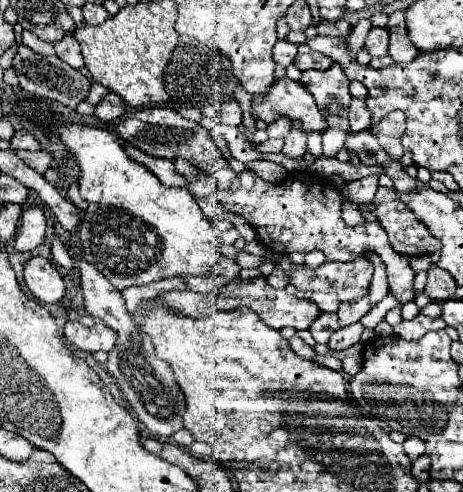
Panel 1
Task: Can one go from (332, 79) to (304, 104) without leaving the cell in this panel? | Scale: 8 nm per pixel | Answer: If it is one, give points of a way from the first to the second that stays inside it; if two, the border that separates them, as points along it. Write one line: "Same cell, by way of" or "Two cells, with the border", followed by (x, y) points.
Two cells, with the border (300, 80), (311, 93), (311, 96), (314, 96), (314, 101), (326, 120), (327, 127), (322, 132)

